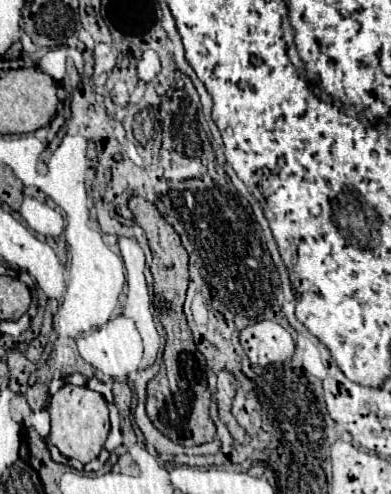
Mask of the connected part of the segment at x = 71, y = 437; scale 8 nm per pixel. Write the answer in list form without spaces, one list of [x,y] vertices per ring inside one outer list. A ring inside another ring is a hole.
[[[65,384],[61,390],[57,390],[51,396],[47,410],[51,414],[49,442],[55,444],[61,450],[61,454],[65,454],[67,458],[77,458],[83,464],[99,456],[109,434],[109,408],[103,394],[87,386],[81,388],[81,386]]]

